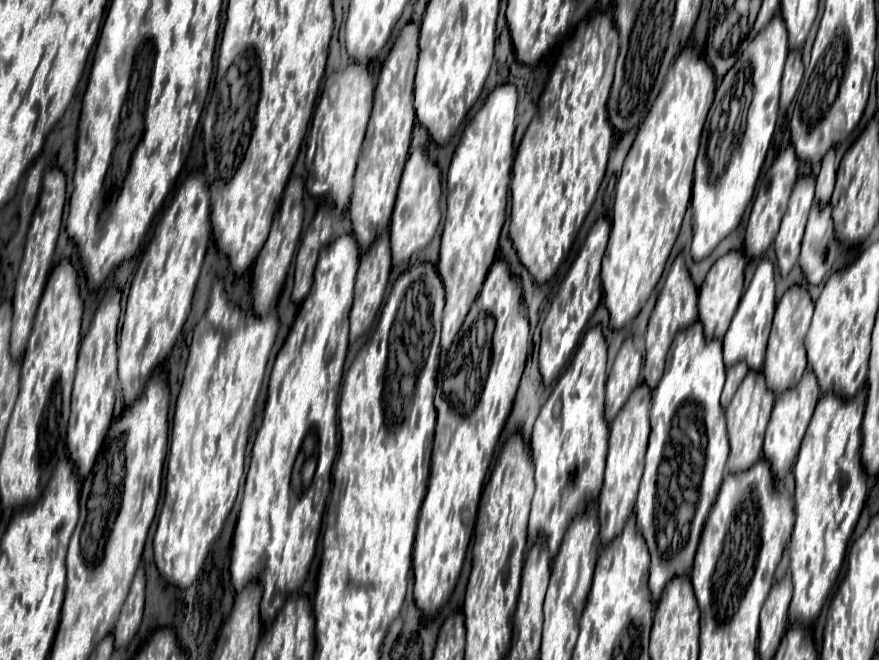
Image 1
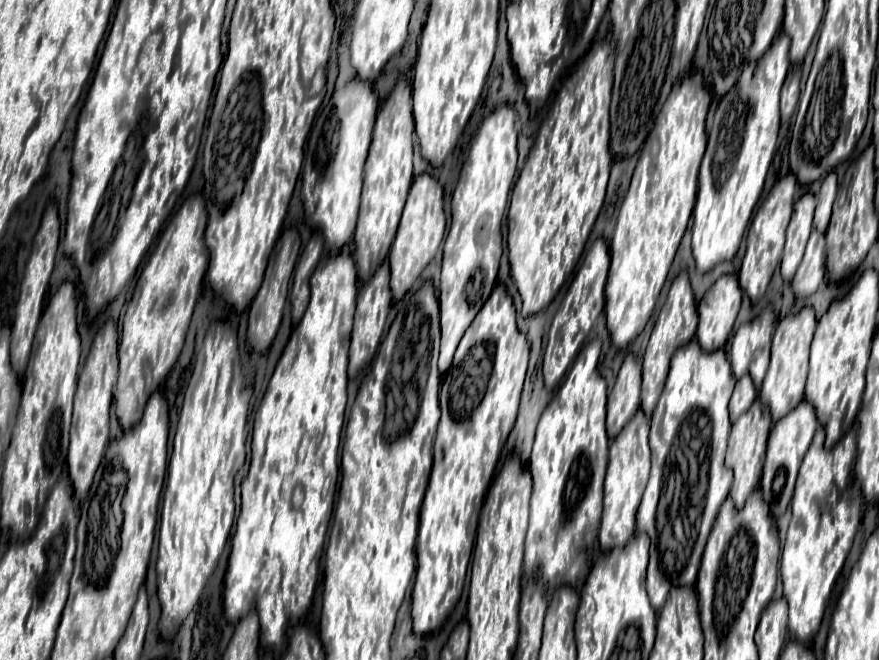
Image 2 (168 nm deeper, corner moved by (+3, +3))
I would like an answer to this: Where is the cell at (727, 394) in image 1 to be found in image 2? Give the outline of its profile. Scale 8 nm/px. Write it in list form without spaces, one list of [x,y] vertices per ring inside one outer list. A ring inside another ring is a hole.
[[[743,376],[741,380],[737,380],[731,402],[729,402],[729,412],[731,412],[731,422],[735,422],[741,414],[745,414],[745,410],[749,410],[749,406],[755,402],[757,398],[757,390],[753,386],[753,380],[747,376]]]

